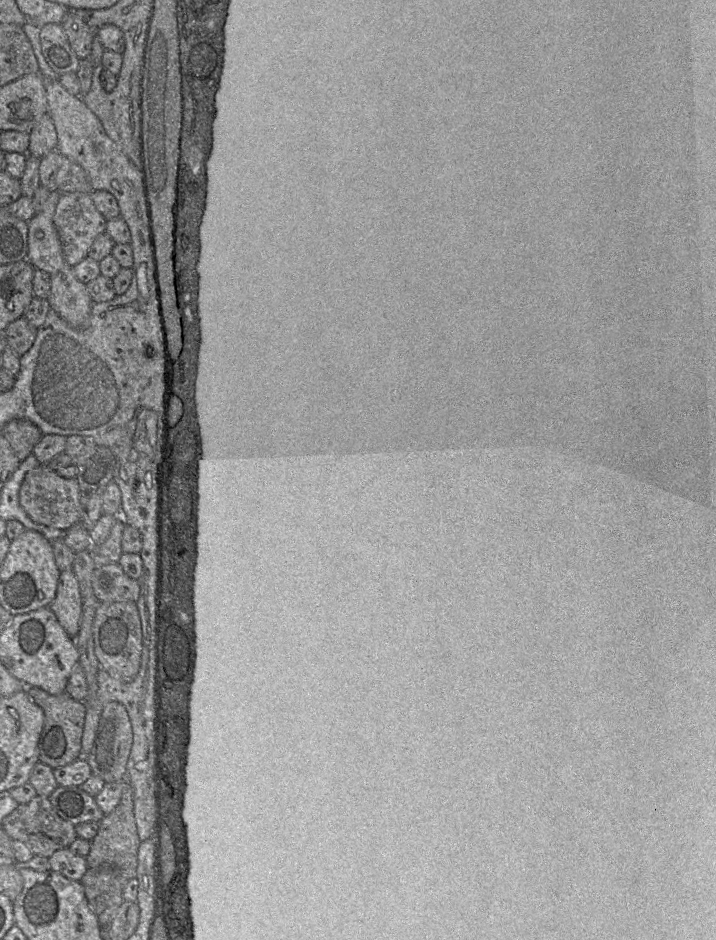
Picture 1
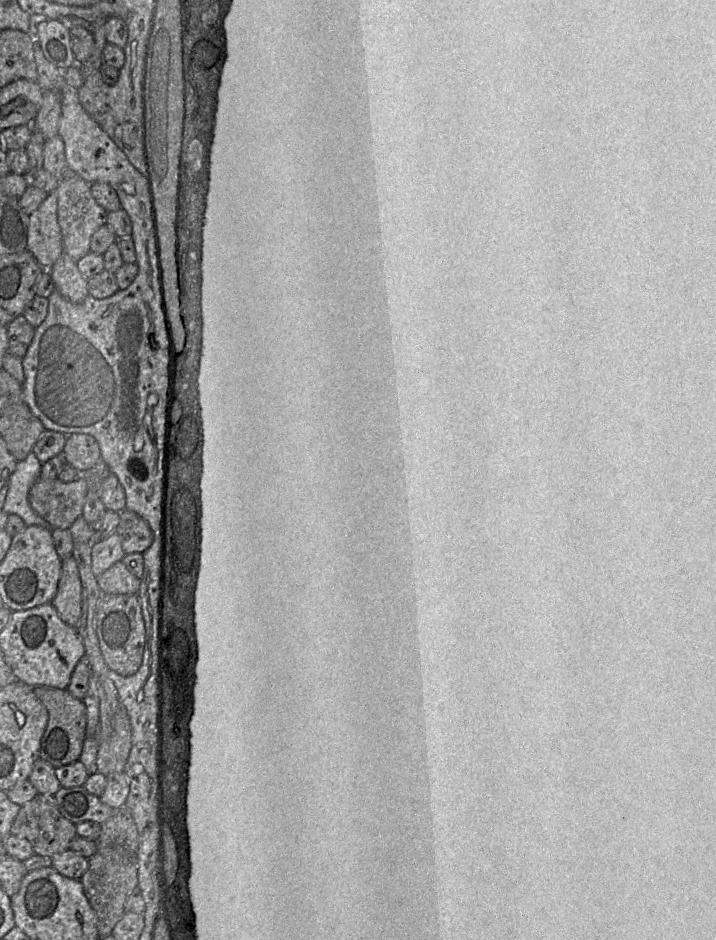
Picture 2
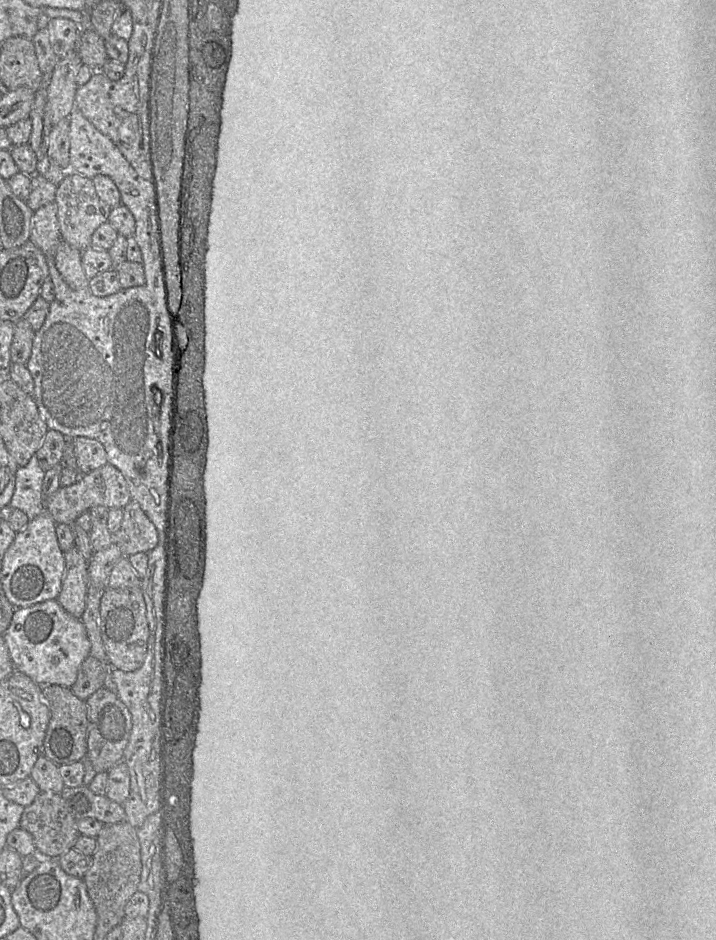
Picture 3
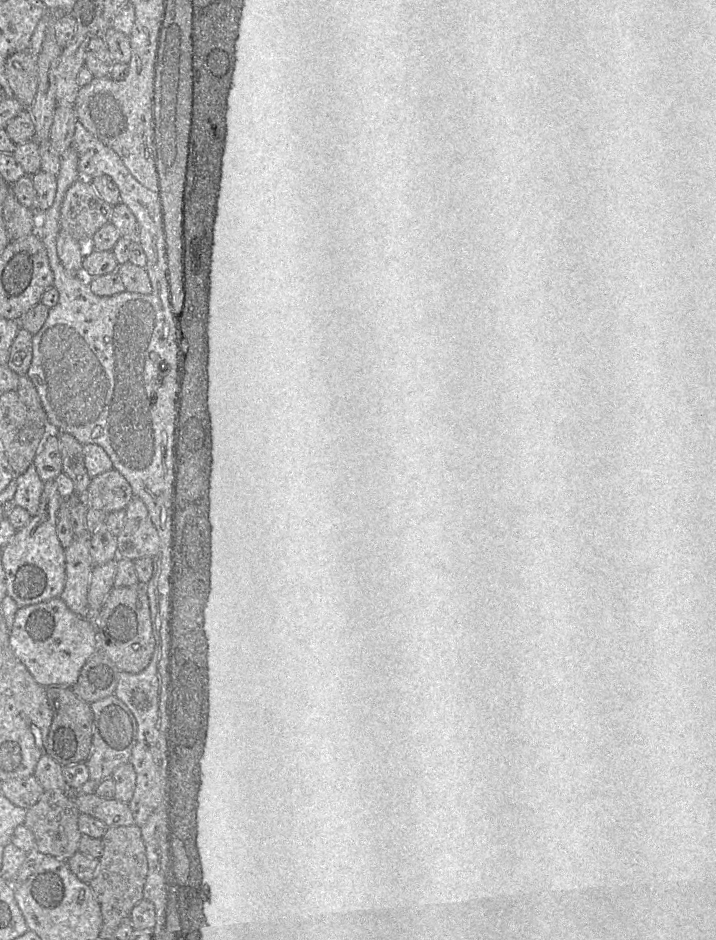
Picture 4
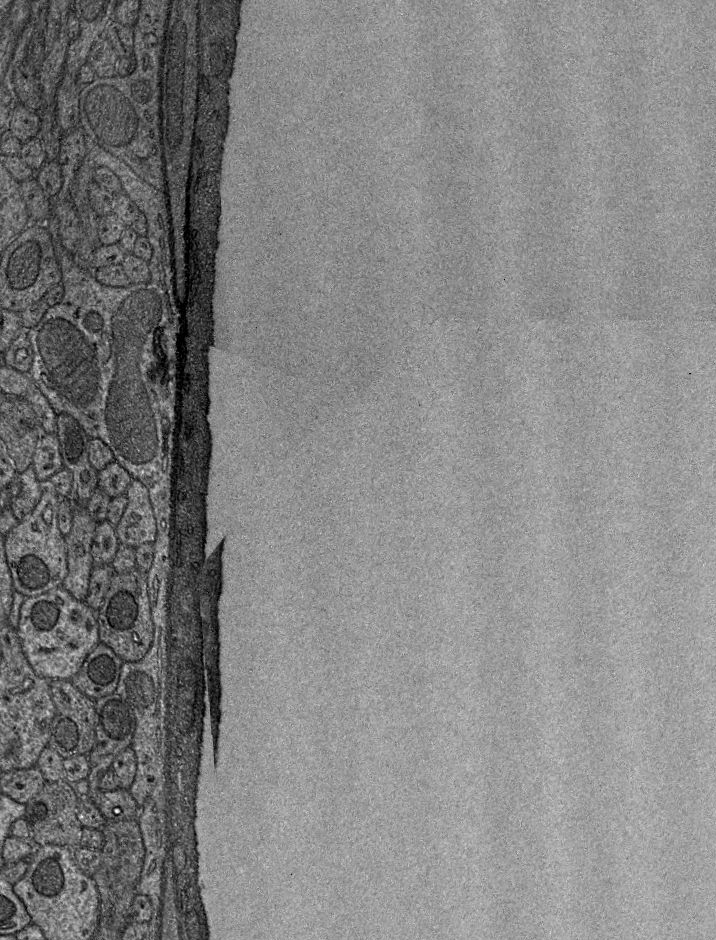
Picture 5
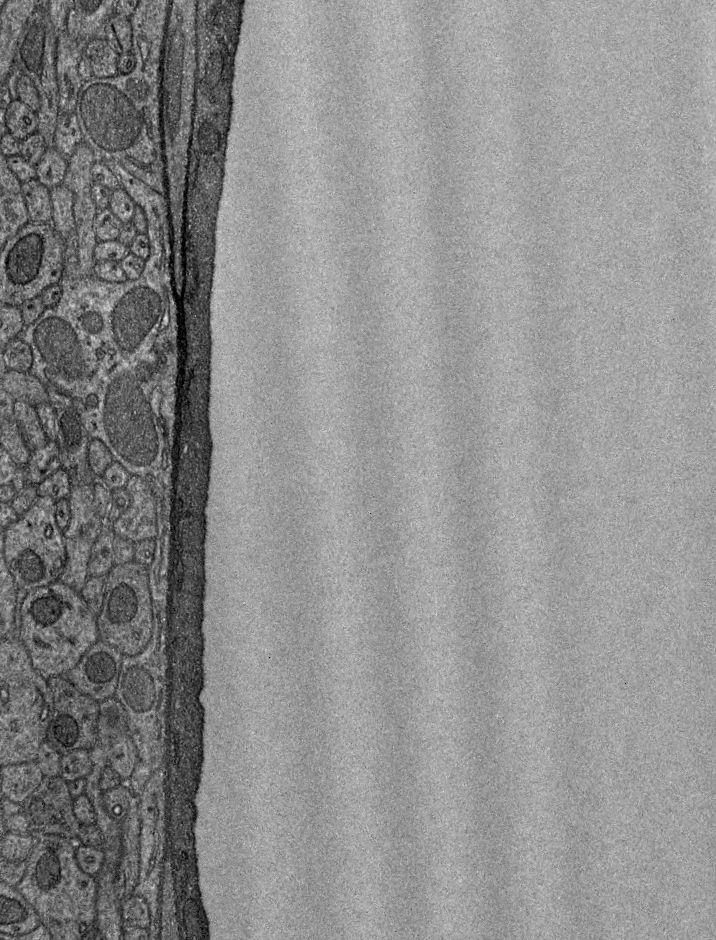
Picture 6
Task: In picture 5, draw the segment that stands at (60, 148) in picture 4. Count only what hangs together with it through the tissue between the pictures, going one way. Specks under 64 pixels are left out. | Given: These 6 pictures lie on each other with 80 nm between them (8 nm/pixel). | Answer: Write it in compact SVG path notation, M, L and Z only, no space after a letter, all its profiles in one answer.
M63 73L55 96L55 119L62 133L79 126L79 91L77 77Z

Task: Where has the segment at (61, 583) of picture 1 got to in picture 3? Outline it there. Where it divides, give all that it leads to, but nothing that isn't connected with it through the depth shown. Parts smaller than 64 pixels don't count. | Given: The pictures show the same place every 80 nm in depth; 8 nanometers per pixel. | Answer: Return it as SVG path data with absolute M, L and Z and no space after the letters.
M76 547L64 552L64 560L65 571L56 600L66 612L81 619L86 605L89 560Z

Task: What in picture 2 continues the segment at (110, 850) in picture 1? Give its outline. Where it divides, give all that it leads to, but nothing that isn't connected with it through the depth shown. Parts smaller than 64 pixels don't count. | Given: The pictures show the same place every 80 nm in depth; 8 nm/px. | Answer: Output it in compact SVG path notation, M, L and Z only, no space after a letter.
M126 806L114 809L114 814L100 826L99 836L95 840L97 849L121 846L133 853L137 852L139 833Z

